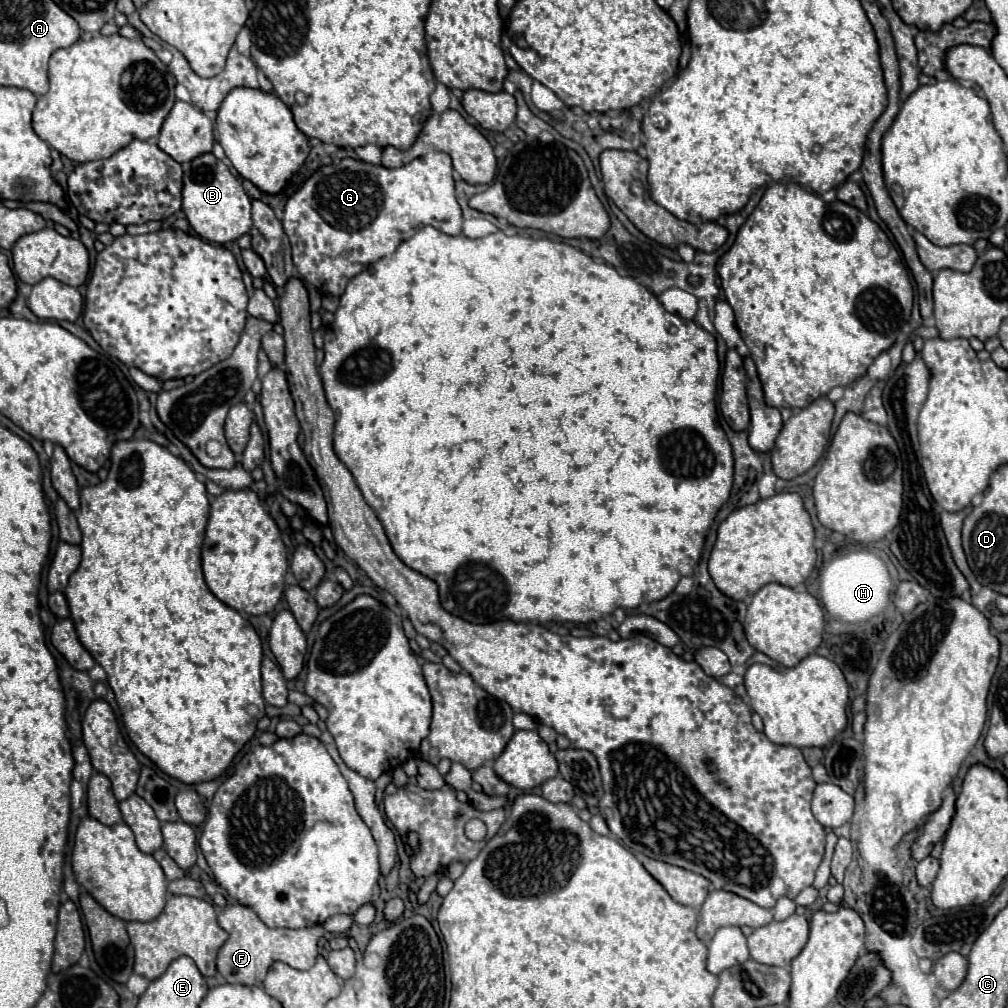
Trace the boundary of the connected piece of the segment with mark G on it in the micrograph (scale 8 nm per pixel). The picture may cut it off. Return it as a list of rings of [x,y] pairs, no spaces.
[[[435,150],[399,168],[383,168],[363,160],[343,158],[335,164],[319,168],[313,176],[309,176],[283,208],[283,230],[291,242],[293,264],[299,276],[307,284],[313,284],[321,294],[331,294],[335,298],[343,294],[353,276],[363,272],[379,258],[395,252],[403,240],[411,238],[421,226],[427,224],[449,236],[461,234],[463,226],[461,208],[455,200],[451,156]]]

